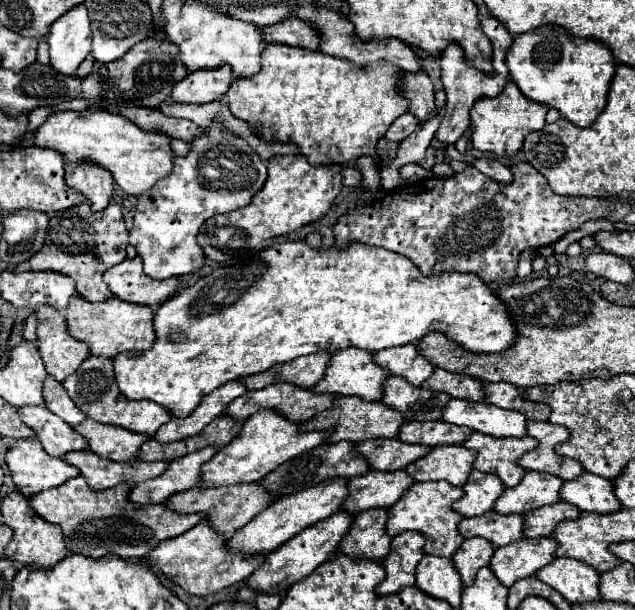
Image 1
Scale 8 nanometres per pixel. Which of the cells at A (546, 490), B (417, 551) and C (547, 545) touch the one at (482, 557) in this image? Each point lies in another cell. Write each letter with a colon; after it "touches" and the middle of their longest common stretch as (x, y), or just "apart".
A: apart
B: apart
C: touches (491, 557)

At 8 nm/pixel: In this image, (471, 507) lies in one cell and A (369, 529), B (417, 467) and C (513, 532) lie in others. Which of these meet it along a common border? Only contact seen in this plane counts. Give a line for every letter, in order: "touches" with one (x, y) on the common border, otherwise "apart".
A: apart
B: touches (467, 477)
C: touches (479, 515)

